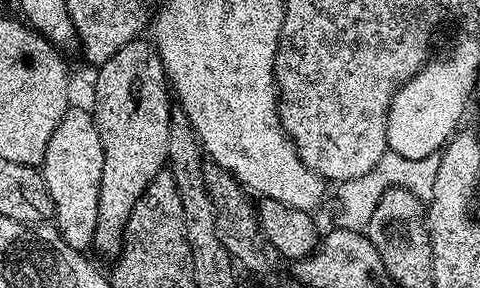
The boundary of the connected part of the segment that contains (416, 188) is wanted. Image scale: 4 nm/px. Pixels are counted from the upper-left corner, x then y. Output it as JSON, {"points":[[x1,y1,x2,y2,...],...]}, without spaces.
{"points":[[387,150,373,170,359,175,357,179,345,180,338,184,338,209,334,224,340,229,366,232,372,219,373,208,376,207,378,199,381,199,381,195,389,189,407,190,422,201,430,200,439,166,439,154,425,156,424,159,405,159,403,155]]}

